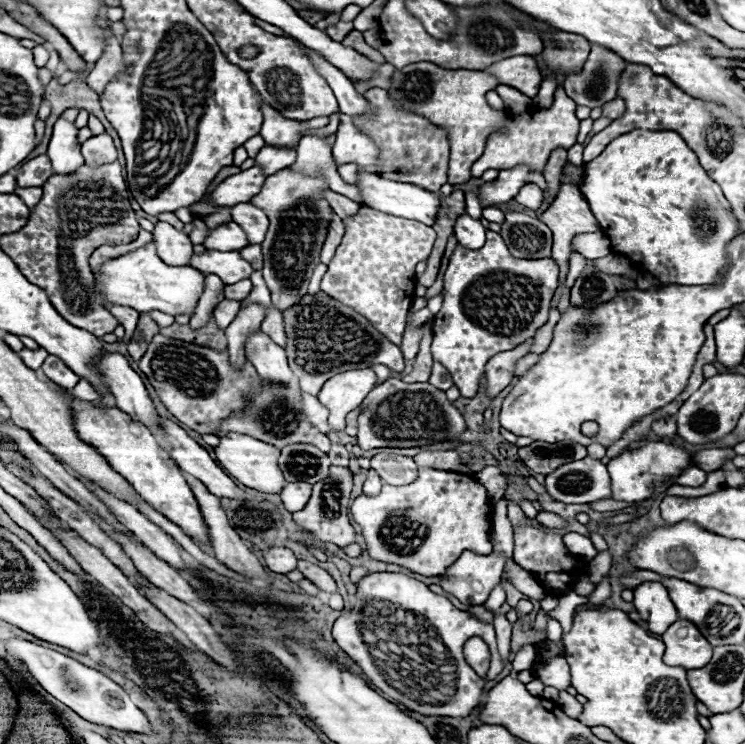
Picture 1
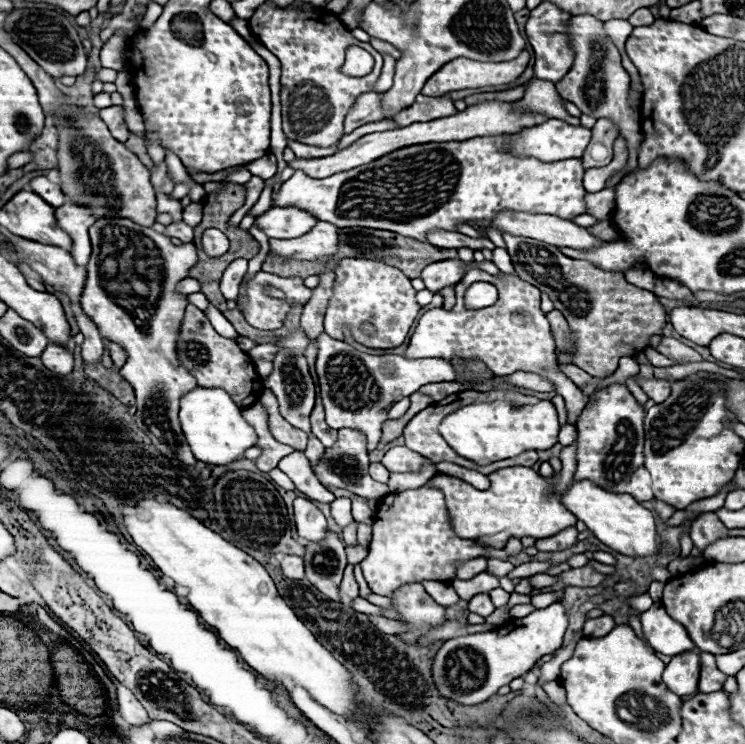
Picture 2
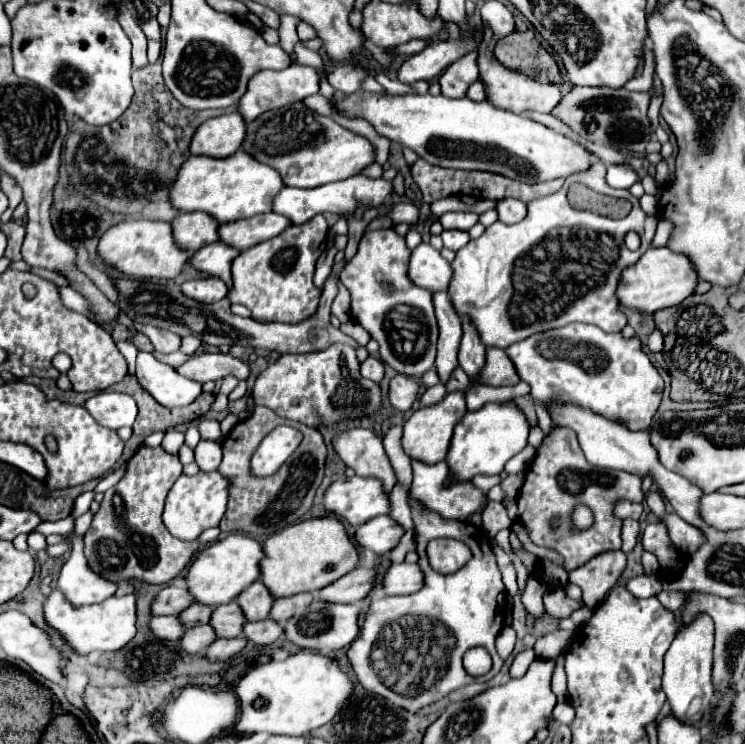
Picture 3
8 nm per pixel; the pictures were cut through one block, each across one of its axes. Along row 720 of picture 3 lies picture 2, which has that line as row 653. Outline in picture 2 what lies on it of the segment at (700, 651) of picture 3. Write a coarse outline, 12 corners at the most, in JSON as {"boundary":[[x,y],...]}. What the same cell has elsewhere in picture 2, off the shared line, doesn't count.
{"boundary":[[700,650],[674,656],[662,674],[678,696],[698,690]]}

